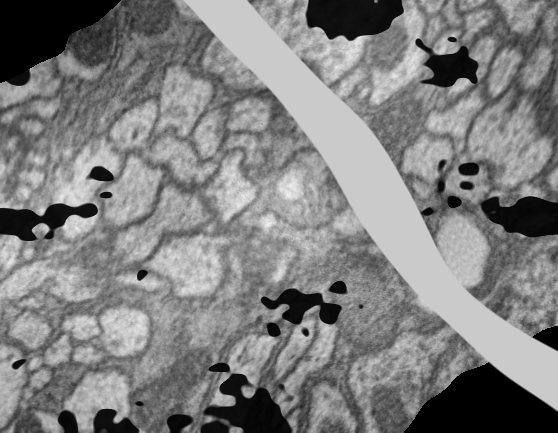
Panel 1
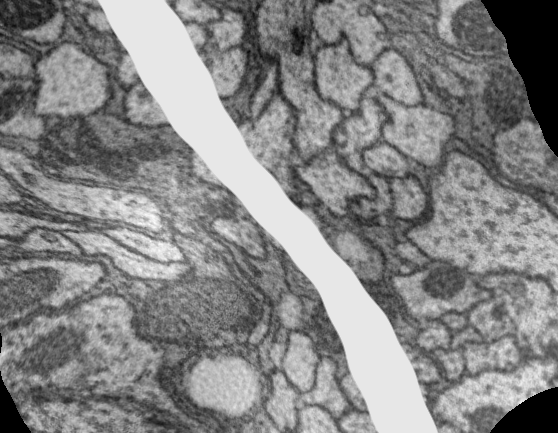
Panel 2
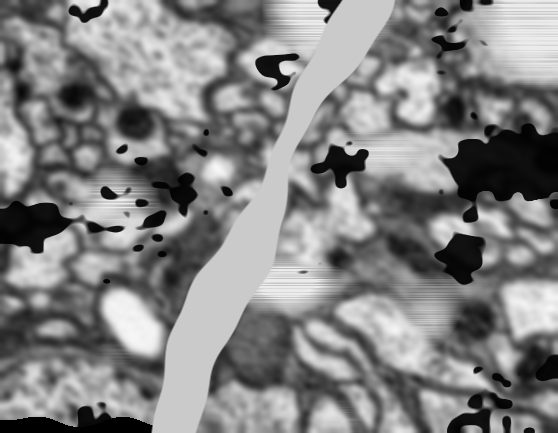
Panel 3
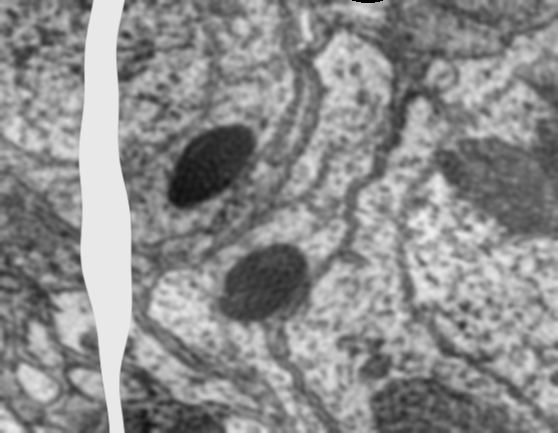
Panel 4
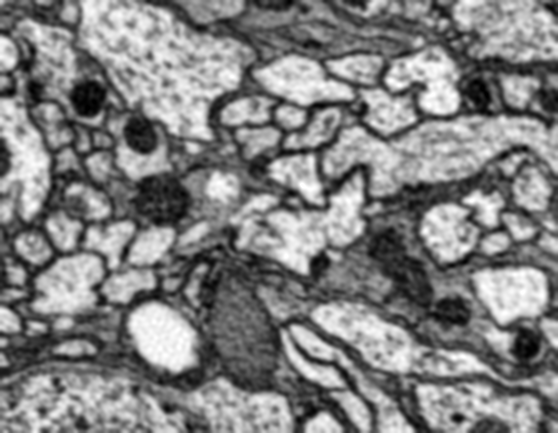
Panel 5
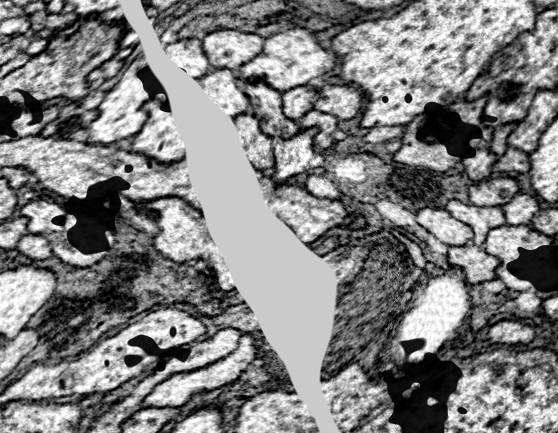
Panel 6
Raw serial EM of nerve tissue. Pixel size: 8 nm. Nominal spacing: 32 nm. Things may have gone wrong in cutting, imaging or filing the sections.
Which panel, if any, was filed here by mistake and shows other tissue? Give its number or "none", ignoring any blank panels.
4

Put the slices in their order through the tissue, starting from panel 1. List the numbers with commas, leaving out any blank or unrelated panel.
1, 2, 6, 3, 5

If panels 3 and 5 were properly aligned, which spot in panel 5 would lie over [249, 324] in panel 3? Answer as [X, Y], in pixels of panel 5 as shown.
[232, 311]

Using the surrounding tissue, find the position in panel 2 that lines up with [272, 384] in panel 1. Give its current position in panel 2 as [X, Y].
[108, 229]

